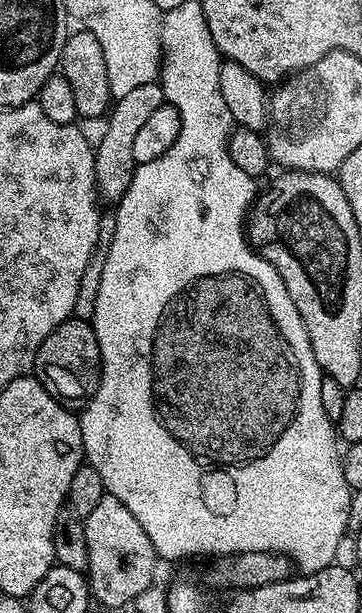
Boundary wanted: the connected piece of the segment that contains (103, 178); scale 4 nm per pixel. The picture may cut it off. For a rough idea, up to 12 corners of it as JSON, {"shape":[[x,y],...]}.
{"shape":[[161,84],[113,102],[96,141],[98,196],[117,203],[135,171],[140,126],[164,104]]}

